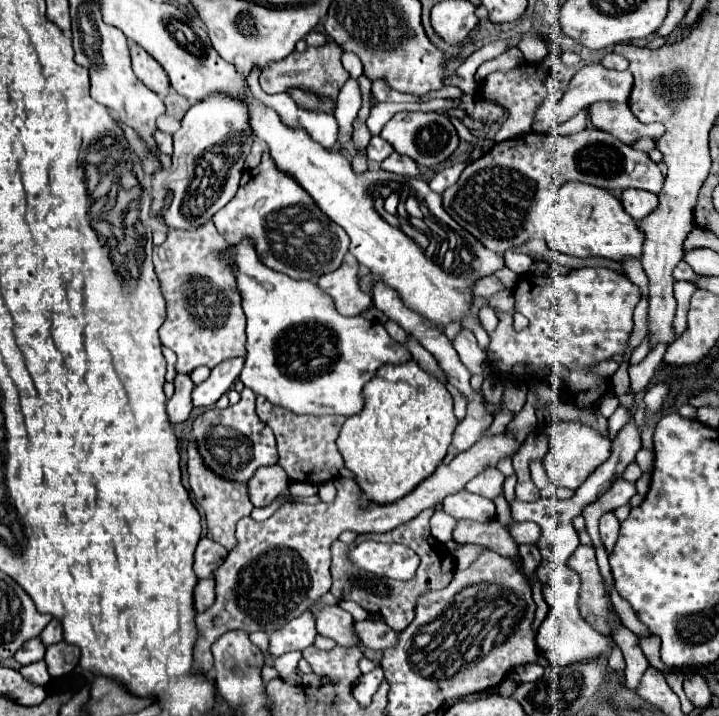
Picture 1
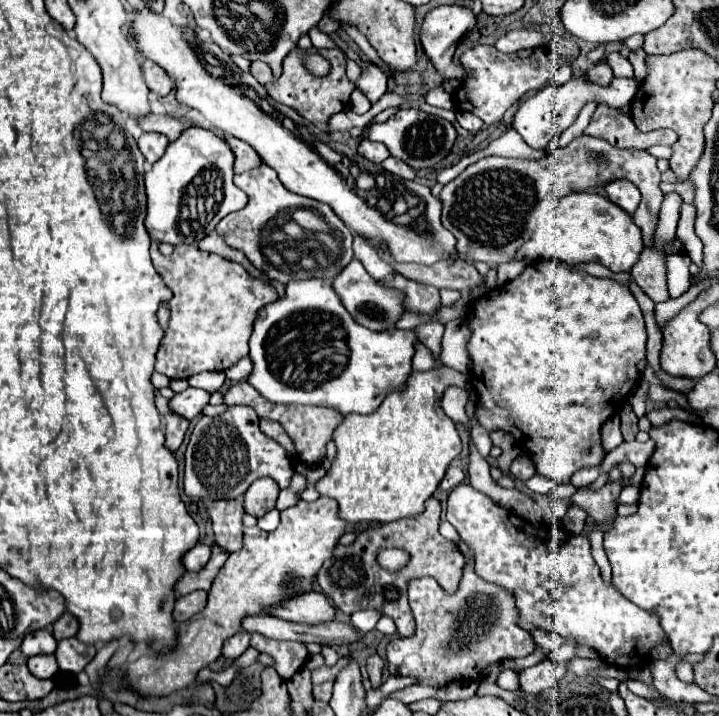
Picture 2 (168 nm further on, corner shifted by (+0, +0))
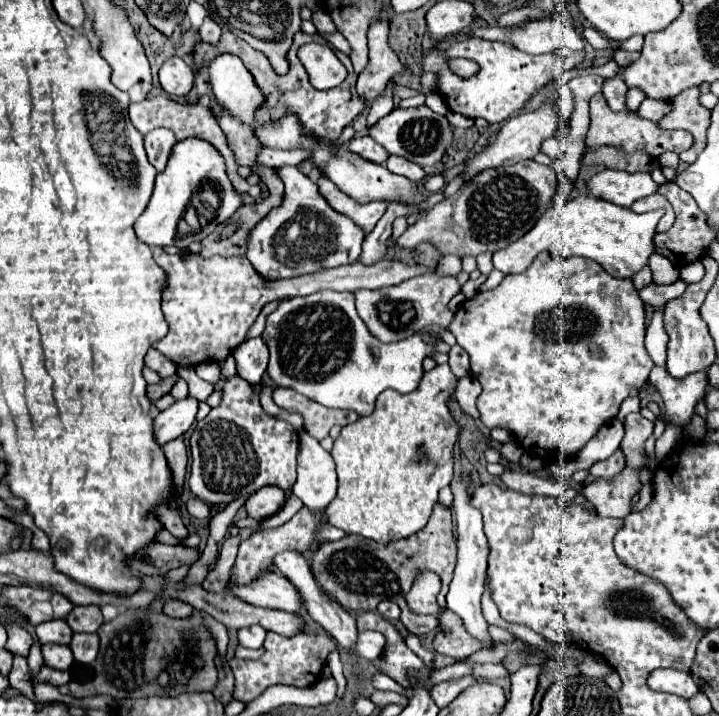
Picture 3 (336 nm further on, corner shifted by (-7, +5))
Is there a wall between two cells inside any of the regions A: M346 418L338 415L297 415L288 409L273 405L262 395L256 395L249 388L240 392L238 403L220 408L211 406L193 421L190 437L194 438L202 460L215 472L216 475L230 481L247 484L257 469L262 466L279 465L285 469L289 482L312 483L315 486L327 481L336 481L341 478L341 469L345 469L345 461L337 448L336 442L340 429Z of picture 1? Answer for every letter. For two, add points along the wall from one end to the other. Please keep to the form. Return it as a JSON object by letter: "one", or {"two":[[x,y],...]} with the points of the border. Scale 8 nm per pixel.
{"A":{"two":[[256,395],[254,411],[272,431],[277,451],[277,463]]}}

